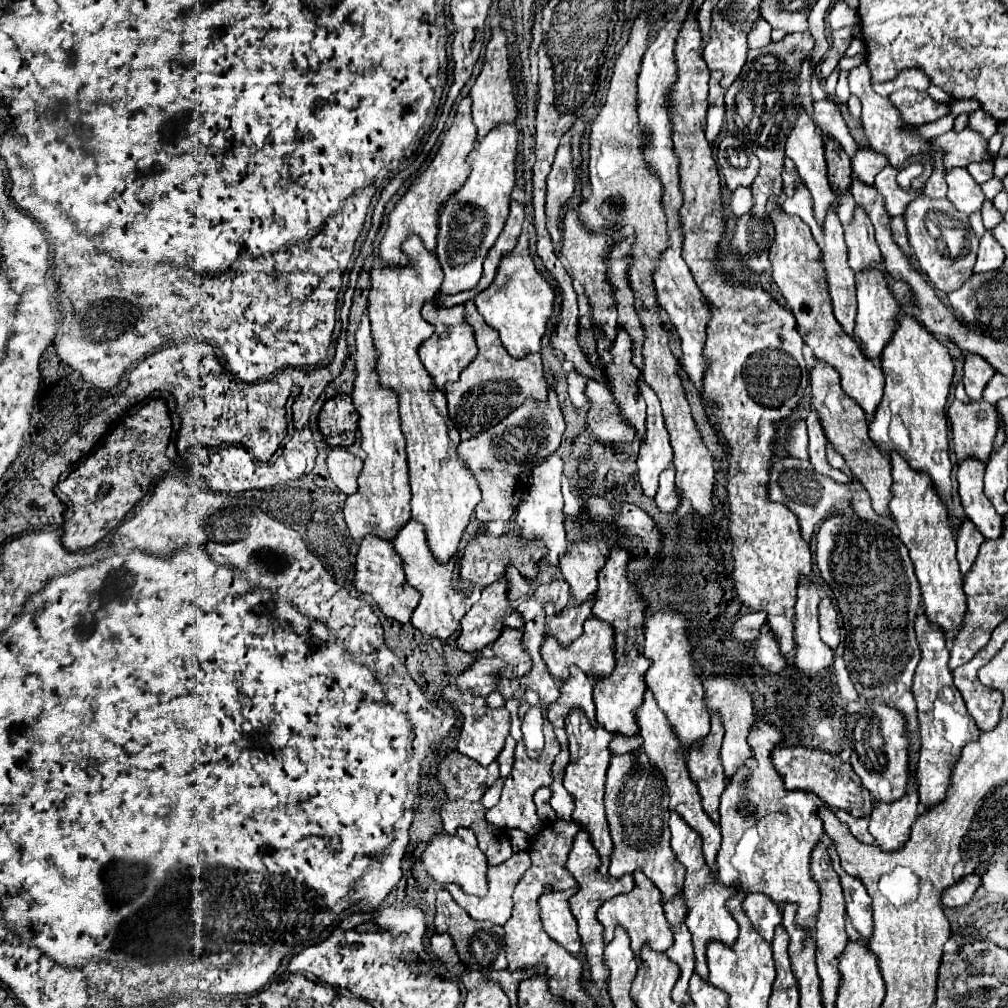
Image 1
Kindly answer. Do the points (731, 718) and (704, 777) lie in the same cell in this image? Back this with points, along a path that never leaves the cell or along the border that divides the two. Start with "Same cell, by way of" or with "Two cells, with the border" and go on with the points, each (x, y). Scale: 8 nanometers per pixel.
Two cells, with the border (712, 714), (719, 713), (723, 729), (725, 730), (719, 755), (728, 780)

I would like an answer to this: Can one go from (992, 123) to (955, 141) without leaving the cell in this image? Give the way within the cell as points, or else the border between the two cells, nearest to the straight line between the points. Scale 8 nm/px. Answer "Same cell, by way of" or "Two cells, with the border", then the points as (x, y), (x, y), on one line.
Two cells, with the border (968, 127), (970, 127), (972, 130), (975, 130), (976, 132), (980, 132), (980, 134), (983, 134), (983, 137), (986, 137), (986, 140), (988, 140)

